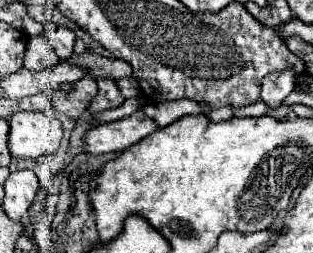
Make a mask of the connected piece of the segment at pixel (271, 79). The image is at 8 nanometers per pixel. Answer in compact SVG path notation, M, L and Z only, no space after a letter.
M279 71L269 73L261 83L261 101L267 103L271 109L281 107L283 99L295 89L295 75L293 71Z

